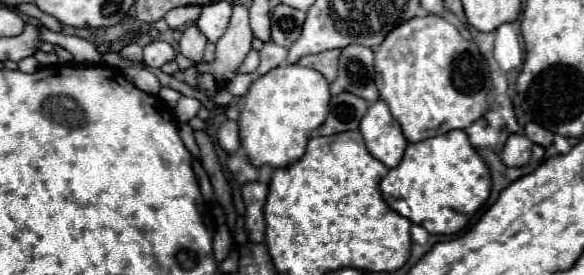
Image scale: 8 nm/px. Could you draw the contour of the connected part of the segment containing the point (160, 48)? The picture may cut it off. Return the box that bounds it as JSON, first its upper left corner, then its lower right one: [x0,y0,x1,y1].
[144,41,176,69]

